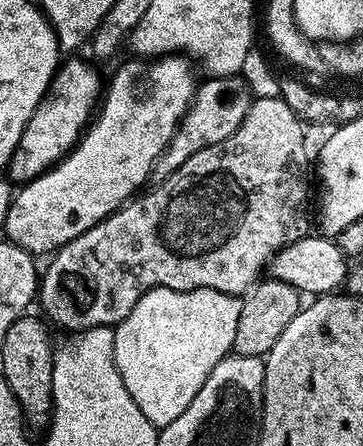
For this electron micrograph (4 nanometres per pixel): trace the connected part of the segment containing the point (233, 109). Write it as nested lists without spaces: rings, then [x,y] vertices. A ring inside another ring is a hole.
[[[240,76],[231,78],[205,77],[197,85],[196,92],[192,96],[192,103],[188,105],[188,111],[182,116],[170,144],[158,156],[158,160],[152,169],[151,181],[159,184],[166,181],[175,170],[182,168],[194,152],[202,152],[210,144],[222,144],[226,136],[238,132],[238,124],[246,120],[246,112],[254,101],[253,94],[248,89],[248,83]]]

